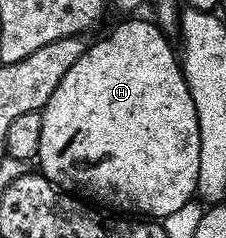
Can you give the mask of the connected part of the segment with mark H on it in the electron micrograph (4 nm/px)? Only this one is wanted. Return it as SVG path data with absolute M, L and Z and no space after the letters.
M138 17L123 18L126 20L116 24L103 39L98 39L95 43L91 42L87 46L86 52L68 69L68 73L64 73L64 77L60 77L60 85L56 85L52 97L48 97L45 107L41 110L40 147L36 163L37 166L42 166L39 167L41 174L45 175L59 189L69 189L71 192L81 193L83 196L91 195L91 197L86 197L93 200L95 204L106 209L113 209L118 213L133 213L138 217L149 217L151 220L161 221L166 218L168 213L176 213L176 209L180 209L180 205L189 203L195 198L198 190L198 174L200 173L200 129L192 93L186 84L186 76L182 74L179 56L176 54L175 48L173 51L169 41L166 40L169 39L167 32L149 18L147 18L148 20L134 18Z

